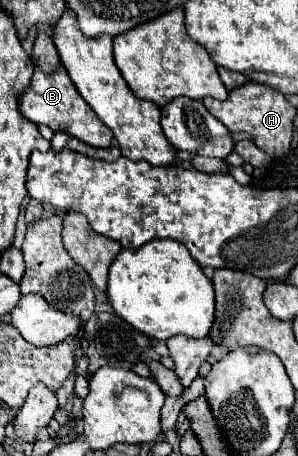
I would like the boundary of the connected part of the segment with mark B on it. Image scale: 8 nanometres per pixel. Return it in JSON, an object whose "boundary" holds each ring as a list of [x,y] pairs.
{"boundary":[[[40,31],[36,37],[32,59],[36,67],[34,83],[30,83],[30,87],[20,97],[20,111],[24,113],[24,117],[36,125],[48,125],[54,131],[66,131],[92,147],[110,147],[114,137],[112,131],[96,117],[96,113],[92,113],[92,107],[76,93],[68,71],[60,65],[60,57],[52,39],[44,31]]]}

